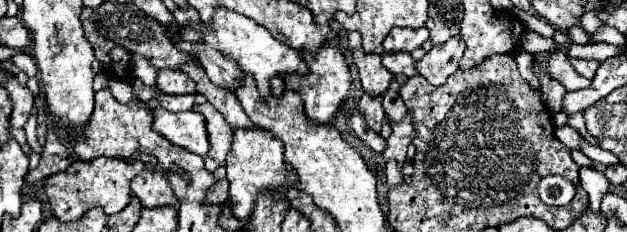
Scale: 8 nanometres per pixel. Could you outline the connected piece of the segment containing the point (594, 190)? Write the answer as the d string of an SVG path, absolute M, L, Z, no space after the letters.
M579 167L579 179L581 179L581 187L589 193L591 209L597 209L601 205L601 199L609 191L607 177L591 167Z

